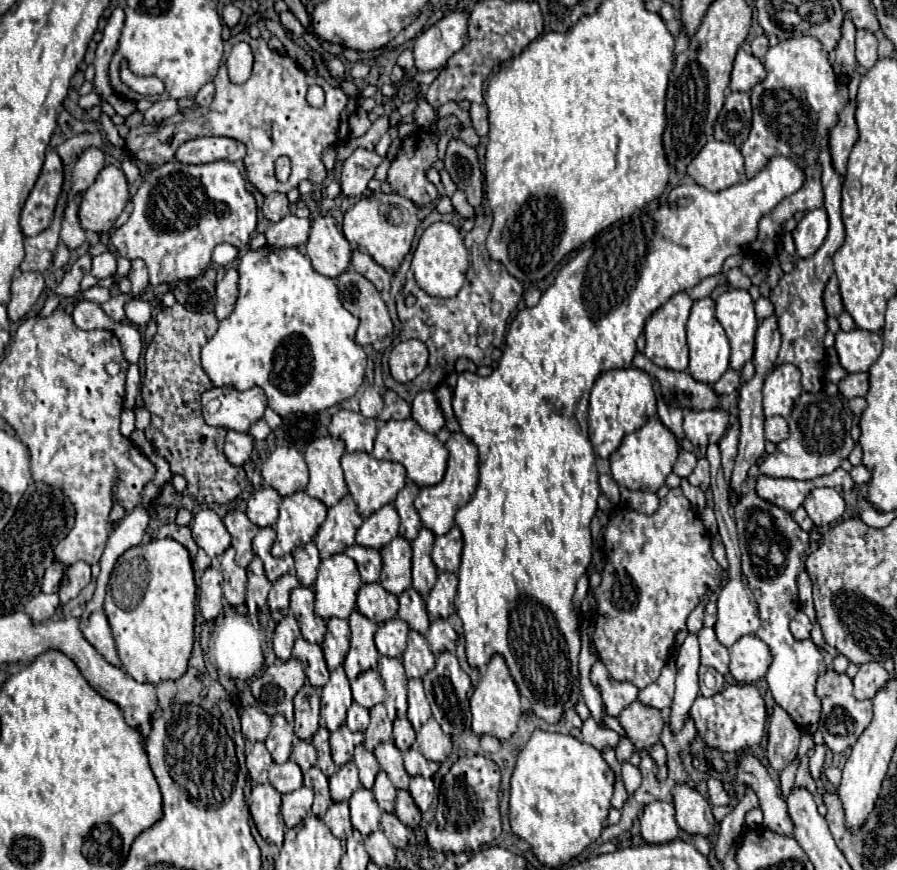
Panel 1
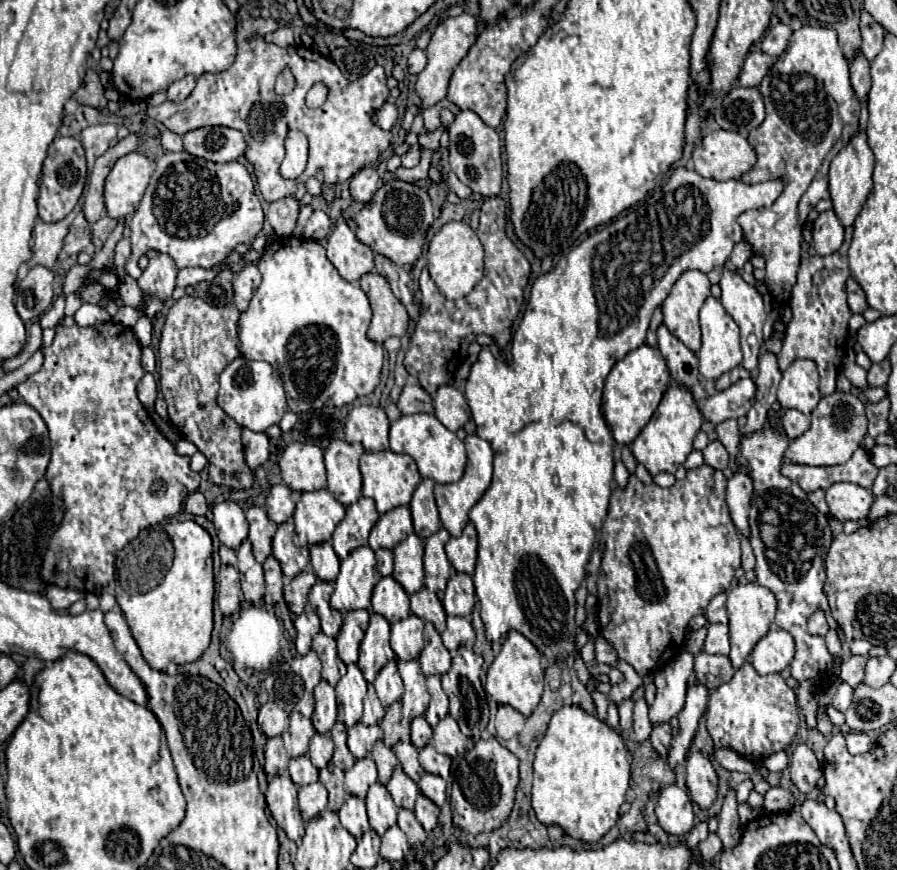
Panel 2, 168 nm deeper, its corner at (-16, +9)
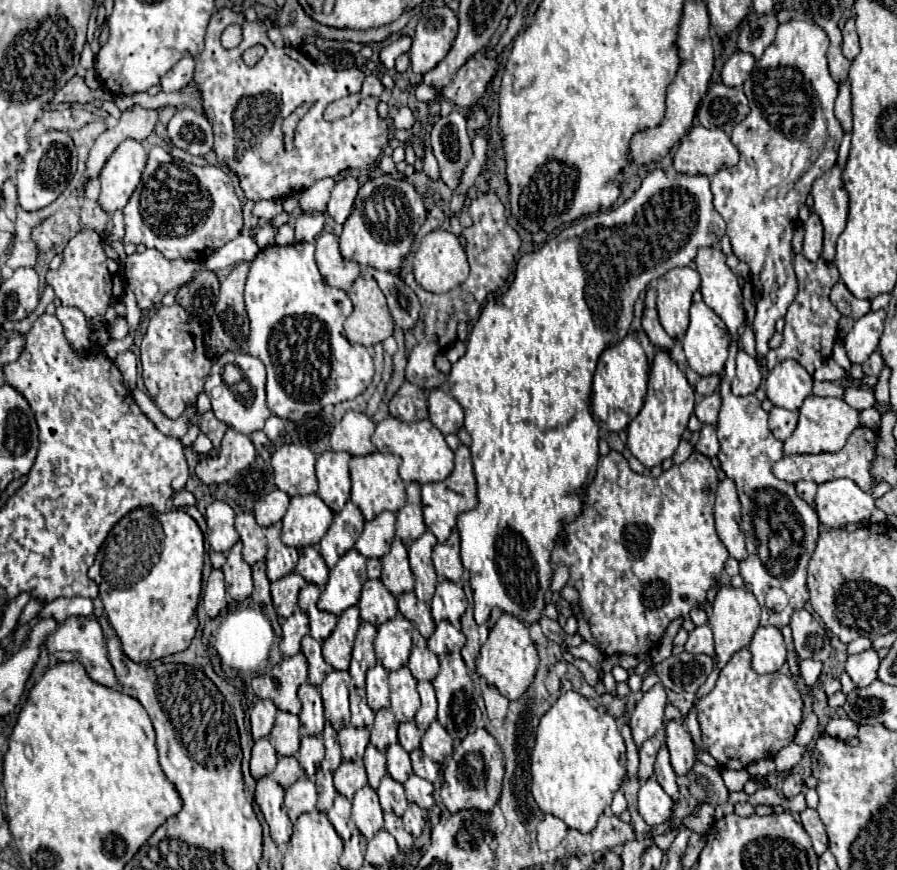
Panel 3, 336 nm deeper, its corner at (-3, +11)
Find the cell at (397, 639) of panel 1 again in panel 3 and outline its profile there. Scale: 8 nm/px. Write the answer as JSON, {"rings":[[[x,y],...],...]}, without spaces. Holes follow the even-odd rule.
{"rings":[[[401,614],[379,626],[375,638],[375,654],[385,670],[397,670],[407,664],[411,652],[411,630],[413,624]]]}

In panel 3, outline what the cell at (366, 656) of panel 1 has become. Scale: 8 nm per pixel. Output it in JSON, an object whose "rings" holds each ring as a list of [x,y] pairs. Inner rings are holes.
{"rings":[[[361,622],[349,666],[349,674],[357,686],[365,686],[365,672],[367,668],[375,666],[375,652],[373,652],[375,636],[377,636],[377,628],[369,622]]]}

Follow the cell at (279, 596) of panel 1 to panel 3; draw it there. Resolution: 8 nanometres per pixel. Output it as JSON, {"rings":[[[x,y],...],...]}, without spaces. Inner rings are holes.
{"rings":[[[291,572],[291,574],[271,582],[271,596],[273,596],[273,604],[275,604],[275,610],[279,616],[287,618],[293,614],[293,608],[297,604],[297,594],[305,584],[307,584],[307,580],[297,572]]]}

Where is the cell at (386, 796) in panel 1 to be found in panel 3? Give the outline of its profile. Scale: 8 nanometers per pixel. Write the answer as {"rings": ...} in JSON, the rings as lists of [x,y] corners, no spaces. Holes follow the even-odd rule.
{"rings":[[[389,774],[383,776],[383,782],[377,788],[377,794],[379,794],[379,800],[381,800],[381,808],[385,812],[395,812],[397,816],[401,816],[409,806],[407,798],[405,798],[403,784],[395,782]]]}

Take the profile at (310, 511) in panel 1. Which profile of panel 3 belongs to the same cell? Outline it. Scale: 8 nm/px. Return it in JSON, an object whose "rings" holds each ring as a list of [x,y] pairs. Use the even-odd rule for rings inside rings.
{"rings":[[[293,496],[282,519],[281,540],[293,548],[317,546],[333,520],[333,510],[317,496]]]}

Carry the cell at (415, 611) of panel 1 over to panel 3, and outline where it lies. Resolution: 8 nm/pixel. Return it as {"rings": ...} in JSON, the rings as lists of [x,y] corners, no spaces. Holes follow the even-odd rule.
{"rings":[[[405,592],[397,600],[399,600],[401,614],[419,628],[423,638],[429,638],[433,634],[433,630],[435,630],[435,622],[433,622],[429,606],[425,602],[417,600],[413,592]]]}

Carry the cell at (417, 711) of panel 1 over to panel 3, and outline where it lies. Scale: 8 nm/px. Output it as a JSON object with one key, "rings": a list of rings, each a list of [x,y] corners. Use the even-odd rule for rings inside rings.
{"rings":[[[417,682],[417,692],[421,696],[421,708],[415,714],[415,724],[423,734],[427,726],[437,718],[437,698],[431,682]]]}

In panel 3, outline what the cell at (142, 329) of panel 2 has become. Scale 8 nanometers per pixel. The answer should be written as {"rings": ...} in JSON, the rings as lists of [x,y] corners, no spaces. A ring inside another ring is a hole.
{"rings":[[[145,250],[143,254],[135,252],[133,256],[127,256],[123,262],[123,278],[125,278],[127,290],[131,290],[135,294],[141,310],[153,308],[157,302],[161,302],[165,292],[177,290],[179,286],[187,284],[195,270],[197,270],[197,262],[193,262],[193,260],[167,260],[159,250]]]}

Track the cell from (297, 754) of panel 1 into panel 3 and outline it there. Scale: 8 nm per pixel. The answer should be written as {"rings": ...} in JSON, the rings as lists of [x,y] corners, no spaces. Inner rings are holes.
{"rings":[[[303,736],[301,738],[301,748],[299,748],[297,760],[309,776],[315,774],[323,756],[325,756],[325,746],[323,746],[323,740],[319,736]]]}

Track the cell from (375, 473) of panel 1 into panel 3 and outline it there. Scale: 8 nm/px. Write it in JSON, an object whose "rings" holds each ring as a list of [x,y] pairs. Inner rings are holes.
{"rings":[[[373,452],[367,456],[353,456],[349,470],[351,470],[351,502],[359,506],[365,520],[373,520],[383,510],[397,512],[403,508],[405,502],[405,482],[401,480],[397,468],[401,464],[399,456]]]}

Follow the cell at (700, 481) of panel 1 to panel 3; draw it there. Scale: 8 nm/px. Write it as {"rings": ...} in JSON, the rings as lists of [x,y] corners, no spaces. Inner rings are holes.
{"rings":[[[703,426],[701,428],[701,438],[695,444],[695,450],[701,452],[701,454],[705,454],[705,456],[709,456],[709,458],[717,456],[719,442],[717,442],[717,434],[715,434],[715,428],[713,426]]]}

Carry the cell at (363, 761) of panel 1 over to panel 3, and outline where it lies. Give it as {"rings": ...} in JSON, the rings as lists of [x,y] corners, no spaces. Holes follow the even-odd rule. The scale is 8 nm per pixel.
{"rings":[[[373,744],[367,746],[365,750],[365,768],[367,768],[367,776],[369,776],[369,786],[375,790],[381,782],[381,778],[385,776],[387,768],[385,768],[385,754],[379,752]]]}

